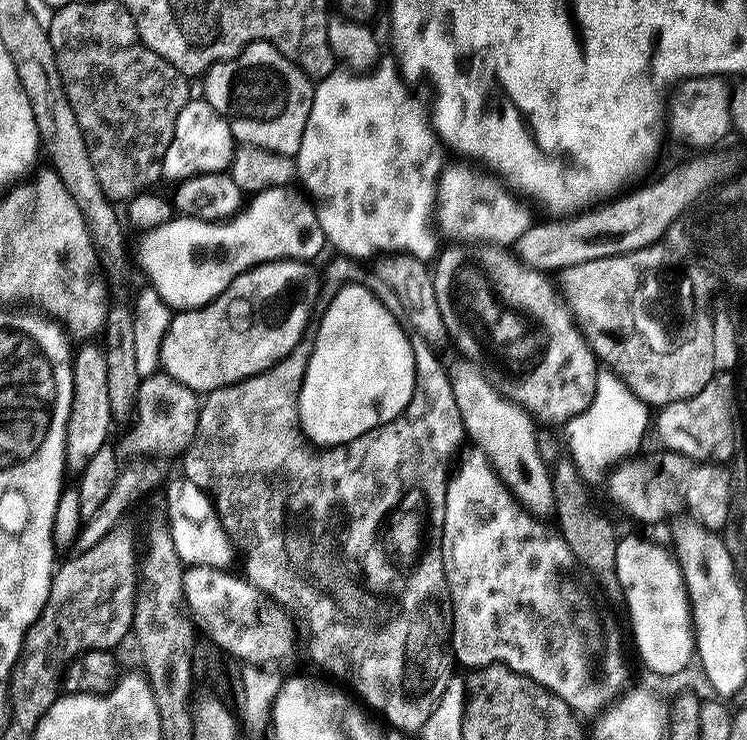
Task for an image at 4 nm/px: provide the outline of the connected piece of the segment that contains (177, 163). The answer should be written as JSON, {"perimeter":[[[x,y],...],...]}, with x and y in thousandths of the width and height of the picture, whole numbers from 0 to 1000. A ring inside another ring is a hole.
{"perimeter":[[[253,134],[244,154],[238,154],[233,186],[228,192],[228,203],[222,203],[218,242],[242,246],[257,238],[299,234],[309,223],[312,204],[313,191],[305,162],[288,151],[277,135]]]}

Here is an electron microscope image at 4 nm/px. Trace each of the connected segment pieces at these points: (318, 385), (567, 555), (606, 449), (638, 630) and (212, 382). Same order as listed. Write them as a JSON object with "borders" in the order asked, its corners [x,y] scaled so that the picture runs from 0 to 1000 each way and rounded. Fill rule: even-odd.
{"borders":[[[[465,382],[451,392],[448,399],[436,411],[438,416],[426,438],[420,462],[415,465],[410,505],[406,508],[404,522],[400,527],[400,576],[403,588],[416,600],[428,603],[427,605],[442,607],[444,604],[463,600],[482,591],[491,582],[498,581],[507,573],[517,573],[530,565],[544,553],[553,535],[556,522],[556,478],[549,465],[546,451],[535,443],[530,435],[525,420],[518,412],[510,409],[507,399],[490,388],[489,382]]],[[[631,608],[616,622],[616,628],[610,632],[610,639],[605,643],[605,650],[600,654],[600,666],[592,670],[594,691],[592,703],[600,708],[606,708],[605,726],[600,730],[600,754],[598,764],[598,809],[605,809],[605,832],[602,827],[602,881],[610,885],[610,892],[618,901],[625,905],[641,905],[644,903],[656,903],[661,897],[672,897],[681,903],[684,908],[699,911],[704,916],[710,916],[716,924],[724,924],[732,935],[740,935],[747,943],[752,943],[752,949],[758,949],[766,955],[767,962],[784,970],[784,914],[793,916],[793,922],[798,919],[801,927],[801,965],[807,964],[842,928],[841,924],[841,892],[835,886],[830,886],[825,892],[825,897],[819,897],[819,876],[822,865],[830,859],[830,843],[819,834],[819,827],[813,822],[813,815],[797,819],[795,811],[790,801],[782,796],[779,785],[771,780],[774,772],[774,761],[763,738],[758,738],[758,732],[750,726],[748,718],[732,714],[727,708],[727,701],[719,700],[714,693],[708,692],[700,681],[687,669],[684,661],[669,647],[669,642],[664,639],[657,623],[653,622],[651,614],[641,608]]],[[[818,500],[798,505],[793,542],[784,551],[760,569],[759,615],[771,626],[776,645],[784,651],[807,650],[811,636],[833,622],[842,620],[857,605],[862,588],[870,584],[870,551],[853,538]]],[[[834,726],[827,738],[827,786],[833,816],[841,820],[851,881],[873,908],[884,914],[905,914],[921,896],[928,896],[932,862],[926,846],[926,819],[921,814],[921,795],[906,753],[884,735]]],[[[360,351],[316,373],[305,391],[276,414],[237,420],[216,462],[213,496],[218,507],[232,508],[257,530],[277,532],[367,496],[408,458],[418,409],[426,405],[426,382],[418,361],[406,351]]]]}

